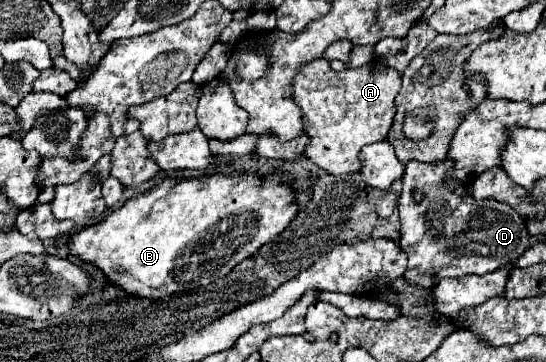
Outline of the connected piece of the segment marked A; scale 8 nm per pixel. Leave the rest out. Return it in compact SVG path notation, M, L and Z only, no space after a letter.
M324 58L310 60L292 80L294 102L302 108L304 132L308 136L306 156L330 174L354 174L362 168L358 158L362 146L384 140L394 120L394 98L400 90L400 74L372 60L354 70L336 72Z

